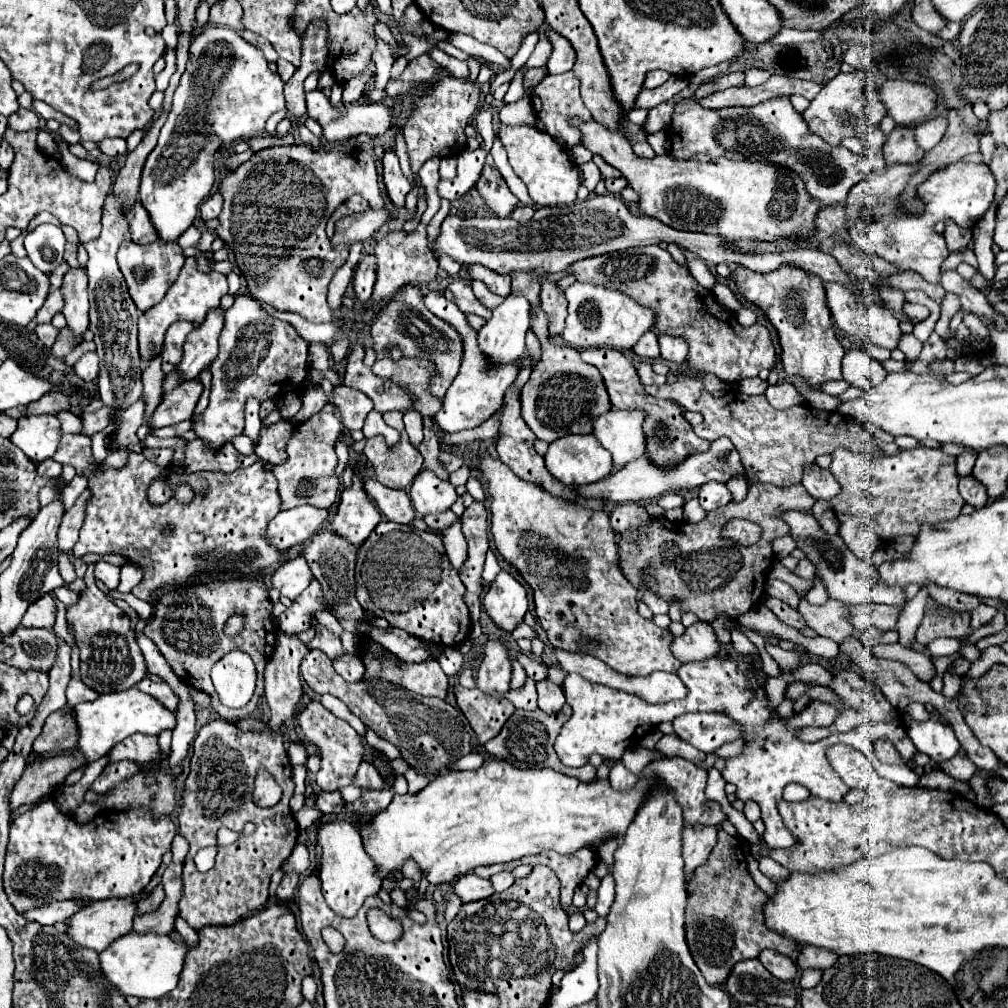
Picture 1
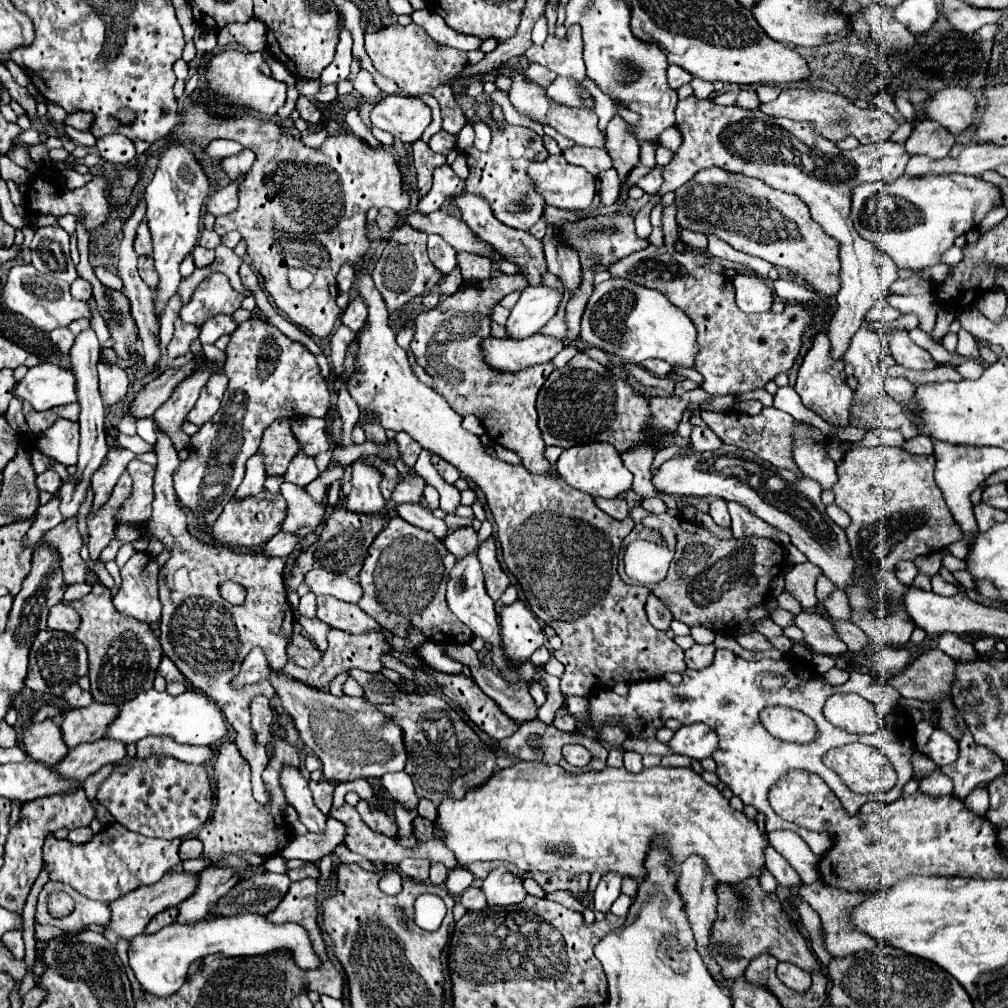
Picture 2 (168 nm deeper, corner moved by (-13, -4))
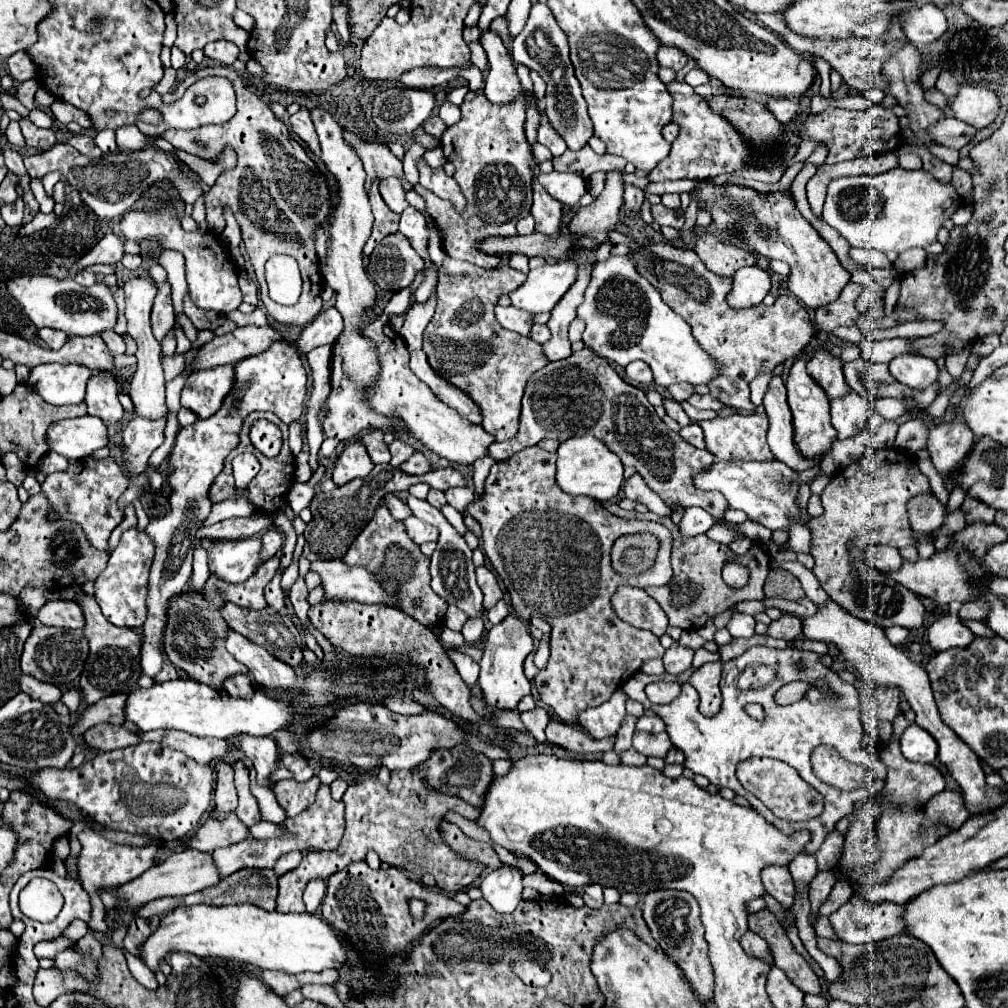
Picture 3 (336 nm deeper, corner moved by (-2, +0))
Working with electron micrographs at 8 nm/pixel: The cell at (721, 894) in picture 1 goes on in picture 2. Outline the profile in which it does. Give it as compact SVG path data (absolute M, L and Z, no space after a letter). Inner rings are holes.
M748 879L744 883L742 891L746 895L748 905L746 905L746 915L740 921L734 911L734 905L736 905L734 891L730 887L718 889L718 919L716 919L716 925L712 931L712 957L716 957L716 961L720 961L724 977L726 979L742 977L742 973L746 971L752 957L756 957L760 953L772 953L778 957L778 961L788 961L788 963L804 969L806 973L816 973L820 969L820 963L818 963L816 955L810 951L806 939L796 929L796 925L784 913L778 897L772 893L764 893L756 879Z

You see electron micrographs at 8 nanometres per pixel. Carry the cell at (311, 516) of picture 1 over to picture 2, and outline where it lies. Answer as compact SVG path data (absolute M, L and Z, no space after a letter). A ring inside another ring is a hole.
M280 531L262 547L262 555L264 557L282 557L282 559L286 559L296 551L296 545L298 545L298 541L292 535Z

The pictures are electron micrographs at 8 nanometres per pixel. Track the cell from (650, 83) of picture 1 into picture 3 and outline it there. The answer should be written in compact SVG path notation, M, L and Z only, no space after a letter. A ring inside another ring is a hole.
M663 45L657 51L657 61L659 61L661 67L669 67L673 71L679 71L679 69L683 69L683 65L687 65L689 59L687 59L687 55L683 51Z

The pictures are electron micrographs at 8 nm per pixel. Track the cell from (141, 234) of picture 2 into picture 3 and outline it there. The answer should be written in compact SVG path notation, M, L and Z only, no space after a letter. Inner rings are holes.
M105 235L85 257L81 257L81 261L77 265L73 265L71 273L79 273L83 267L89 267L89 265L97 265L97 263L103 263L103 265L117 265L121 259L123 259L123 253L125 253L125 241L121 235Z

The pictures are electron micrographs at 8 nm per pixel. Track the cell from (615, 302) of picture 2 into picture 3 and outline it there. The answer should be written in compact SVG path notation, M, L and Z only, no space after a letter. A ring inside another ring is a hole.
M627 255L597 261L585 291L585 301L577 309L577 317L585 321L583 343L591 351L621 367L635 359L645 361L653 371L655 383L661 387L679 381L709 383L717 375L713 359L699 347L685 319L677 315L661 299L657 289L637 273Z

